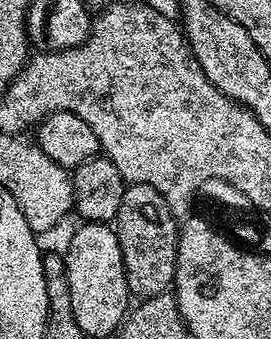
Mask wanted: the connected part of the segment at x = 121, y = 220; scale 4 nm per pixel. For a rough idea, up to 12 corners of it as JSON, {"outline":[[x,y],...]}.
{"outline":[[151,185],[124,186],[113,230],[136,300],[175,282],[180,224]]}

